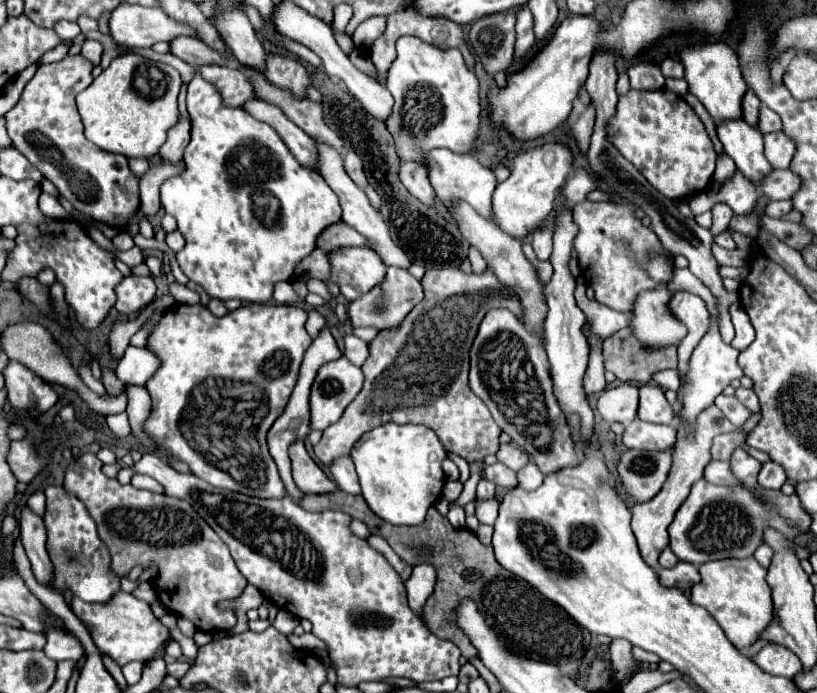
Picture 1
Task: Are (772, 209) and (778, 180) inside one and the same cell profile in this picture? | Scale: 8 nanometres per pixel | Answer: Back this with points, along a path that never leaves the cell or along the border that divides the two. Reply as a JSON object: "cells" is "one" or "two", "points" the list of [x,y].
{"cells":"two","points":[[770,200],[791,200]]}

